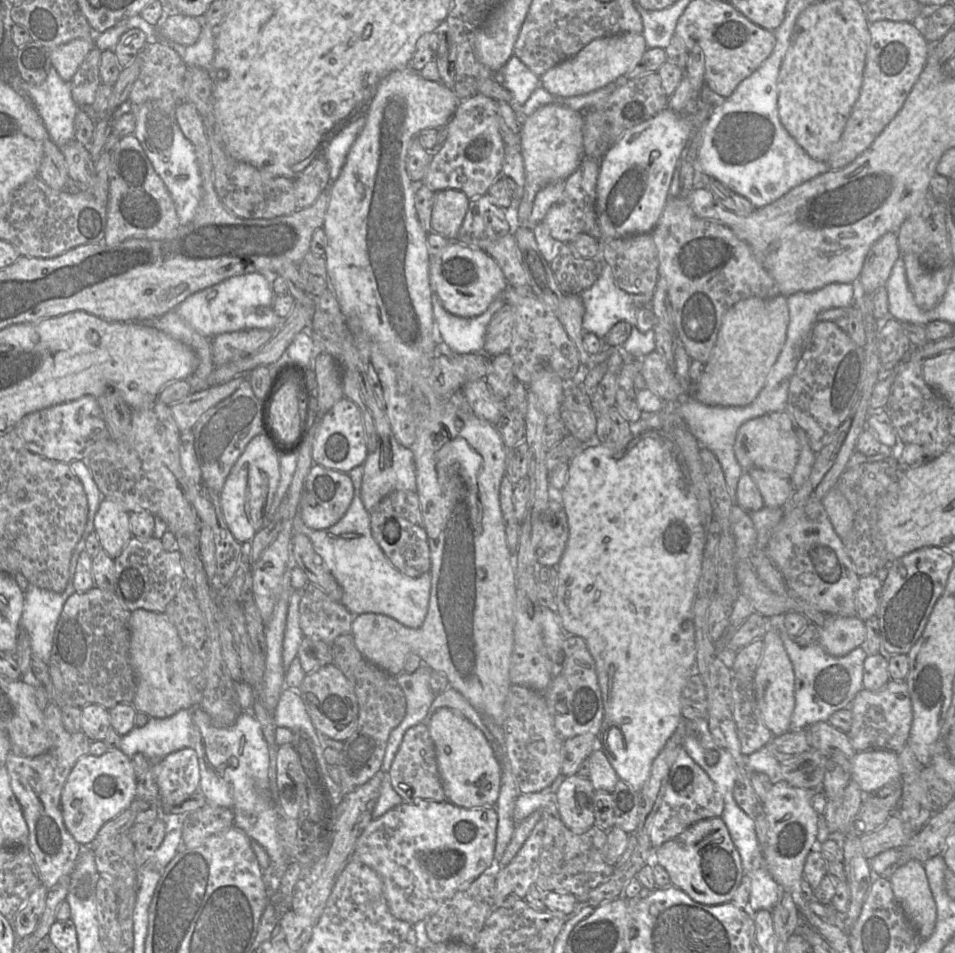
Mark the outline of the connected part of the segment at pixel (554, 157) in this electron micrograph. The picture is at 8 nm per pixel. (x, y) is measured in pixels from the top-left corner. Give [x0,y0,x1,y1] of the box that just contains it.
[518,104,583,226]

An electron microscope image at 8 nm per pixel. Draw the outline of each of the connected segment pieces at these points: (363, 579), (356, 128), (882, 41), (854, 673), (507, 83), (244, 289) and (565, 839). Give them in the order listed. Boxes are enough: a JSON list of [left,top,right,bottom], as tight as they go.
[[293,465,432,628],[323,116,366,182],[826,20,930,170],[768,615,868,729],[501,55,540,118],[174,273,284,338],[536,800,615,898]]

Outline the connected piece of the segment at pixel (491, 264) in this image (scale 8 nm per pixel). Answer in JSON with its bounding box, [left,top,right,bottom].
[430,241,508,318]

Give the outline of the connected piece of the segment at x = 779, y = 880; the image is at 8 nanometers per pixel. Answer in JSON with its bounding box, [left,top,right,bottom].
[762,780,821,909]

